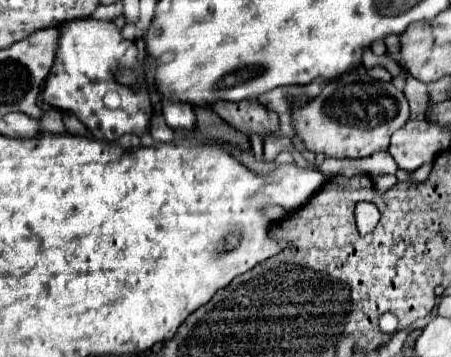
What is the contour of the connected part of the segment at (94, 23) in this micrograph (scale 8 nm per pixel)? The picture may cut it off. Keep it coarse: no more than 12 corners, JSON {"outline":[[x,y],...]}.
{"outline":[[110,20],[60,28],[44,102],[96,140],[142,136],[148,90],[122,86],[140,68],[136,42]]}

